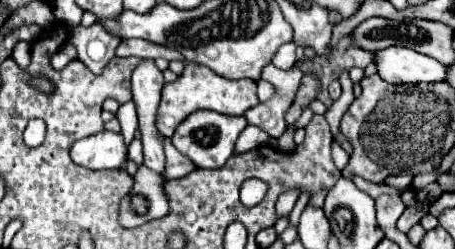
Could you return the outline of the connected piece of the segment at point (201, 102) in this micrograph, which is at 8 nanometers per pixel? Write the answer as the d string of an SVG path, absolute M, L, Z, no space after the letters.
M187 63L185 71L177 77L173 83L163 85L161 93L161 105L157 113L157 129L165 133L165 137L171 137L177 125L199 109L211 109L223 115L243 115L247 109L259 105L257 99L257 83L253 79L237 79L229 81L217 73L213 73L209 67L201 67L197 63Z

